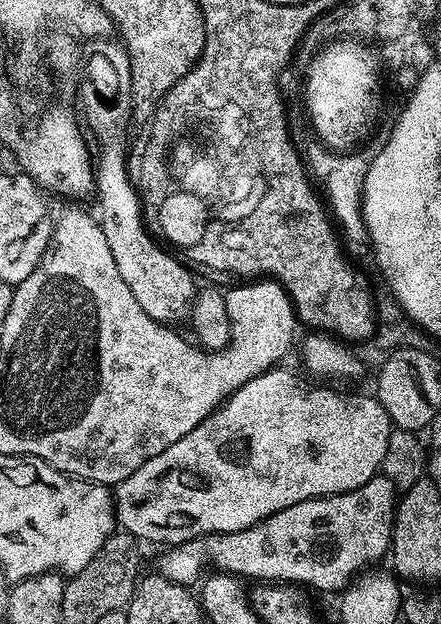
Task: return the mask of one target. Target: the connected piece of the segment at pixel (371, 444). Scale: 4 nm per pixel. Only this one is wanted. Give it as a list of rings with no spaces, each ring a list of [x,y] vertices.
[[[283,368],[268,369],[242,385],[189,435],[141,463],[129,479],[114,486],[116,522],[136,539],[148,537],[151,541],[245,531],[293,503],[348,493],[372,481],[382,470],[393,432],[378,397],[318,389]]]

